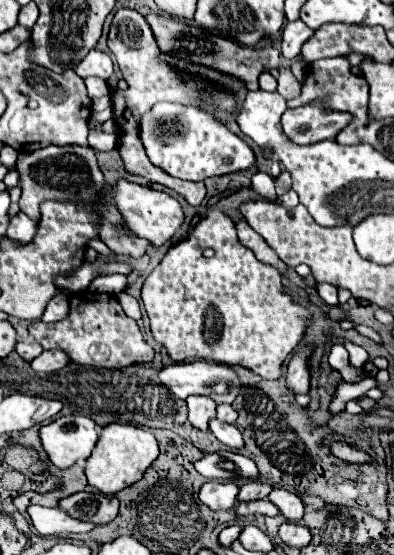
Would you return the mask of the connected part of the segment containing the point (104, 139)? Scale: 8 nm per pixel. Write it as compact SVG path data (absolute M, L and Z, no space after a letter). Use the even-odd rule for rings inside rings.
M105 108L101 112L93 112L89 120L89 146L97 152L109 152L119 146L119 136L117 134L107 134L101 130L101 124L113 120L113 108Z

